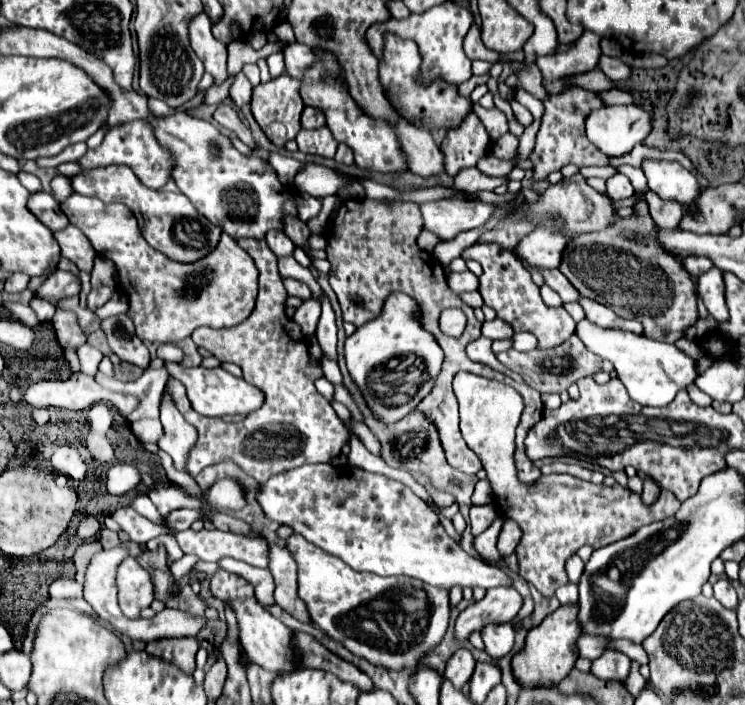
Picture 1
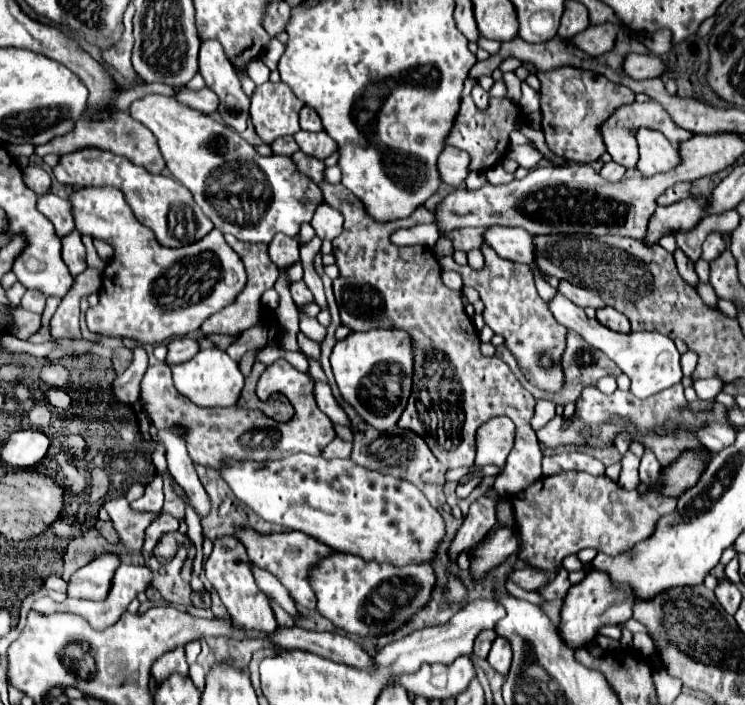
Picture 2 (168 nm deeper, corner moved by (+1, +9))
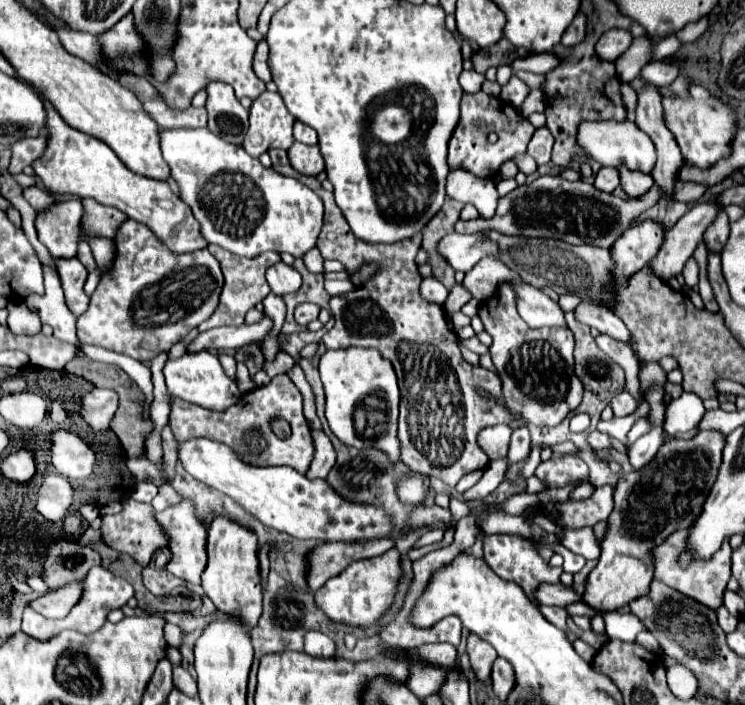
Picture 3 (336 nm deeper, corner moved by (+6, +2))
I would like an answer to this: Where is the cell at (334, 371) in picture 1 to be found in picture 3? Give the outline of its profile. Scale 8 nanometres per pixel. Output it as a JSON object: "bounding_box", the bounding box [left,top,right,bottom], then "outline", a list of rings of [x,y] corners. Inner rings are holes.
{"bounding_box":[295,304,321,326],"outline":[[[299,304],[295,310],[295,320],[303,326],[307,326],[311,320],[317,320],[321,308],[317,304]]]}

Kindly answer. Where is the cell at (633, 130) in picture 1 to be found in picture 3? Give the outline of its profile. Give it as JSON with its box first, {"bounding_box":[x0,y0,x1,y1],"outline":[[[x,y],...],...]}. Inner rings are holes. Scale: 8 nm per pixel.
{"bounding_box":[619,166,653,198],"outline":[[[619,166],[619,174],[621,174],[621,188],[625,190],[625,194],[629,198],[639,198],[645,192],[649,192],[649,188],[653,186],[653,178],[645,176],[641,172],[631,172],[631,170]]]}

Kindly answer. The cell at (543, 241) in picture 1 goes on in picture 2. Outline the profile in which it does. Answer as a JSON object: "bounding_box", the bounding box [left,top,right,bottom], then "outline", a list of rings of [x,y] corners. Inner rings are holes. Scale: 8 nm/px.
{"bounding_box":[484,227,534,265],"outline":[[[494,227],[484,233],[484,243],[504,259],[526,265],[534,263],[534,235],[526,233],[526,229]]]}

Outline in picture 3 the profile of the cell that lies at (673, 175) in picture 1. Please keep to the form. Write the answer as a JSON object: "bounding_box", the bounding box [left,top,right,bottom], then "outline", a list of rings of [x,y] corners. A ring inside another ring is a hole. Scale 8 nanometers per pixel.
{"bounding_box":[577,120,655,174],"outline":[[[583,120],[577,126],[577,146],[585,152],[589,160],[599,162],[601,166],[619,166],[623,162],[627,168],[639,170],[643,174],[649,174],[655,166],[655,146],[651,138],[645,132],[641,132],[641,128],[637,128],[637,124],[631,120]]]}

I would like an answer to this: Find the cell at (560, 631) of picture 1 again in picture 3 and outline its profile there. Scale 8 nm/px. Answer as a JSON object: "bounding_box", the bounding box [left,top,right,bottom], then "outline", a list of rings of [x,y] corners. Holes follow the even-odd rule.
{"bounding_box":[583,430,725,612],"outline":[[[699,430],[695,438],[691,440],[671,440],[665,442],[653,462],[649,462],[641,470],[633,470],[629,474],[621,474],[619,482],[615,486],[615,506],[609,514],[609,532],[605,534],[605,540],[601,540],[601,558],[599,564],[593,568],[587,580],[587,588],[583,594],[585,604],[591,608],[597,608],[601,612],[617,610],[637,596],[643,596],[649,592],[649,582],[653,580],[653,548],[661,546],[675,530],[687,530],[693,526],[693,520],[701,514],[701,504],[705,504],[705,496],[709,496],[709,488],[717,480],[717,472],[721,466],[721,452],[725,448],[725,436],[715,430]]]}

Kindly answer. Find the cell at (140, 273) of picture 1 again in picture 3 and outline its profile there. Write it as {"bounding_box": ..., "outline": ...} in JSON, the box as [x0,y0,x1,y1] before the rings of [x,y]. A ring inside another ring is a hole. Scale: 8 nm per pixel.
{"bounding_box":[77,220,223,362],"outline":[[[125,220],[115,238],[117,258],[113,270],[101,276],[97,290],[91,296],[87,312],[77,320],[77,336],[83,344],[101,346],[117,354],[131,356],[139,362],[153,360],[159,352],[169,350],[173,344],[181,342],[189,330],[197,328],[207,320],[219,304],[219,294],[223,288],[223,274],[219,262],[209,254],[209,250],[197,250],[191,254],[173,254],[165,244],[161,244],[153,232],[139,222]]]}

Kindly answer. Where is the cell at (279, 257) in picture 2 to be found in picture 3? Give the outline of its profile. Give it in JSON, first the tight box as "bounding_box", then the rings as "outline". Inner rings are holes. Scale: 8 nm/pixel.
{"bounding_box":[267,262,301,296],"outline":[[[283,262],[271,266],[267,270],[267,282],[271,286],[271,292],[277,296],[285,296],[291,292],[297,292],[301,286],[301,276],[293,266],[287,266]]]}

